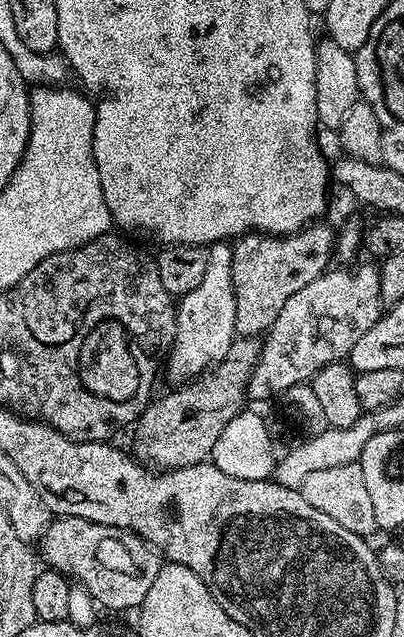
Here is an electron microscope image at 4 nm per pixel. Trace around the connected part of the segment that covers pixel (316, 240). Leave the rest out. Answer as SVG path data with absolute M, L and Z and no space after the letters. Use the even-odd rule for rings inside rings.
M314 221L294 235L263 235L250 233L232 244L231 273L235 285L236 334L241 337L261 337L279 317L279 309L303 285L311 285L315 277L325 274L329 258L335 255L335 231L325 221Z

